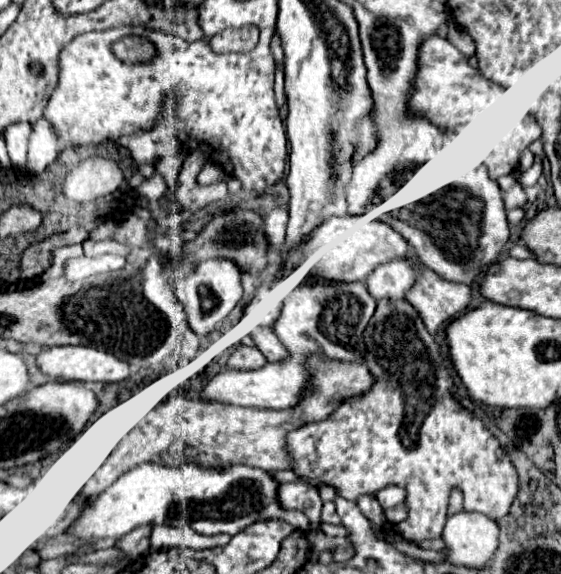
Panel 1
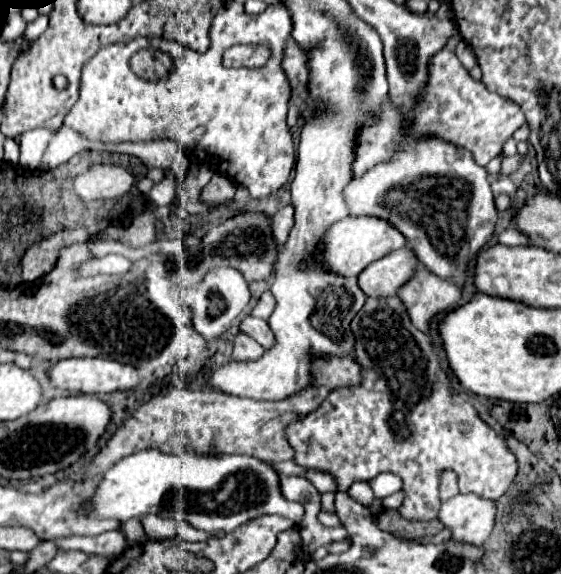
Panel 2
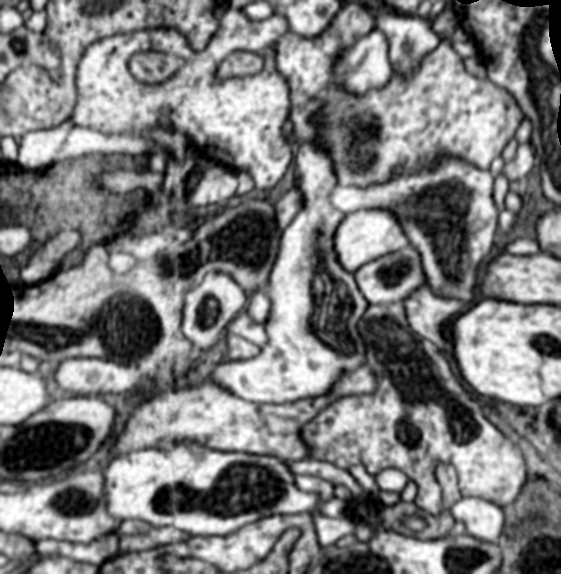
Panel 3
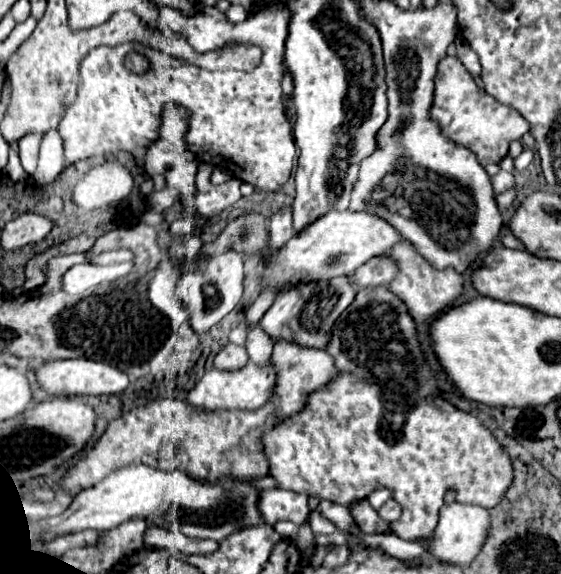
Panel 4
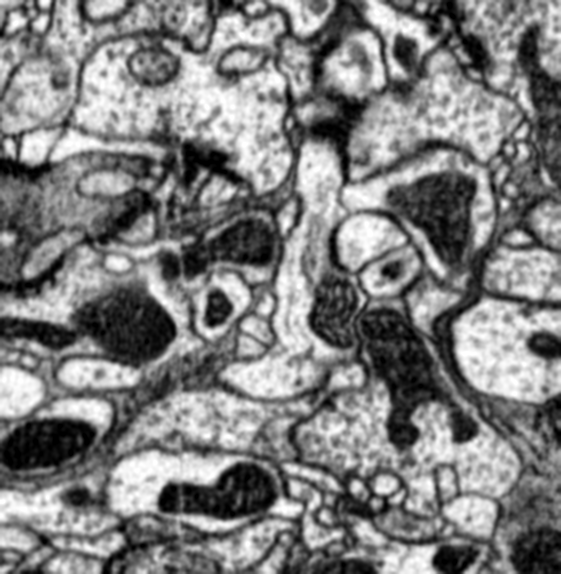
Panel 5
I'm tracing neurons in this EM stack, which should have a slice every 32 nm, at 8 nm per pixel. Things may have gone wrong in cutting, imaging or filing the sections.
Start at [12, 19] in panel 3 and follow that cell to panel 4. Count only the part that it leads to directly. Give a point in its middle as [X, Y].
[1, 33]

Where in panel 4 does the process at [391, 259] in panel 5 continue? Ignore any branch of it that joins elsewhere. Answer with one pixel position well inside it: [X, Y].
[376, 271]

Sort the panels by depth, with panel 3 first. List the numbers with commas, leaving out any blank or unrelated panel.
3, 5, 2, 1, 4

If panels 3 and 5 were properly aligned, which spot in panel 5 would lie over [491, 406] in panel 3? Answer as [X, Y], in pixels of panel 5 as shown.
[494, 406]

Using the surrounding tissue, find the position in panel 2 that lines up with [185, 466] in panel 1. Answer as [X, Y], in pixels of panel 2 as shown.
[183, 458]

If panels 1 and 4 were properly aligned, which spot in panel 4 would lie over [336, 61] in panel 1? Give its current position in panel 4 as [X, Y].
[357, 80]

